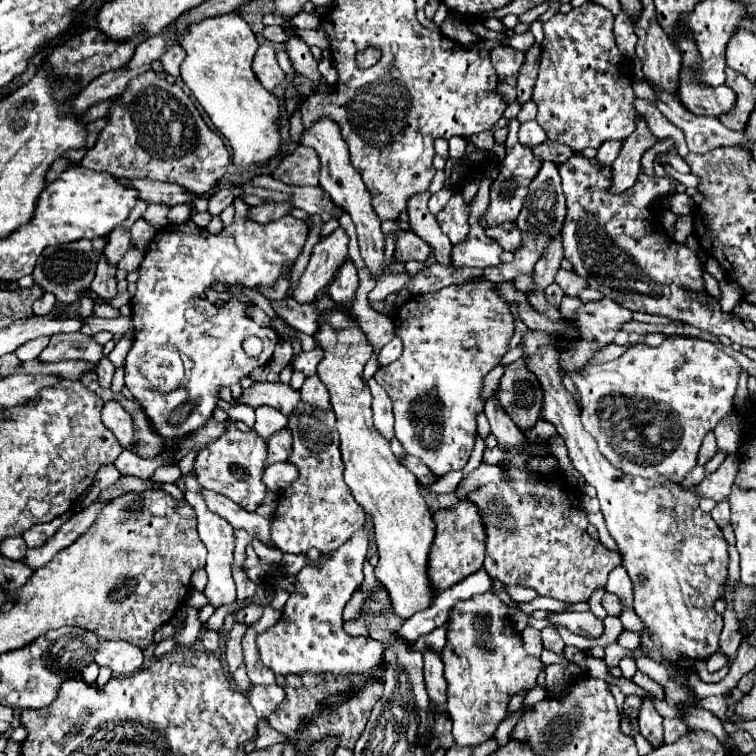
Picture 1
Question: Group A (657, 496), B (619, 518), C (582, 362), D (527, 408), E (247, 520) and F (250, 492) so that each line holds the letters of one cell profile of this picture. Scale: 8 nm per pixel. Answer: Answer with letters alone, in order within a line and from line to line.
A B
C
D
E
F

